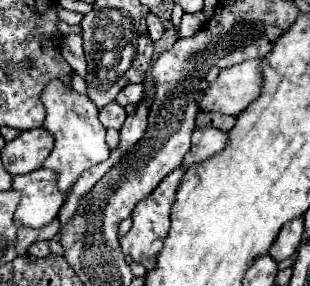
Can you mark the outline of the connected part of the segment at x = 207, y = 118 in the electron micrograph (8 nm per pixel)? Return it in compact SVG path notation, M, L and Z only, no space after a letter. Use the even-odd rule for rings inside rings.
M200 112L196 118L196 126L214 126L220 128L222 132L228 132L234 126L236 118L234 116L226 116L220 112Z

